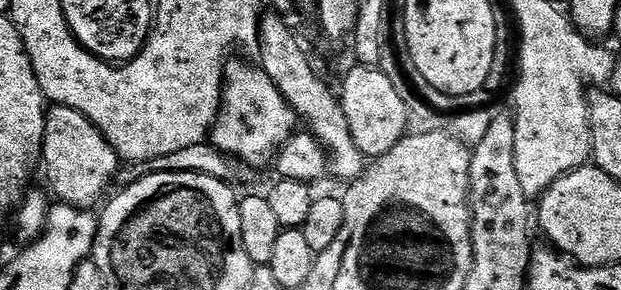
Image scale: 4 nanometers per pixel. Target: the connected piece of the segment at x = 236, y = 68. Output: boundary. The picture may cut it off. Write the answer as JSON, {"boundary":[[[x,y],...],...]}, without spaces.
{"boundary":[[[236,58],[224,65],[224,91],[220,97],[220,112],[210,133],[210,143],[220,152],[259,170],[263,164],[271,165],[274,153],[286,143],[298,128],[295,110],[282,98],[278,86],[270,82],[263,67],[243,64]]]}

